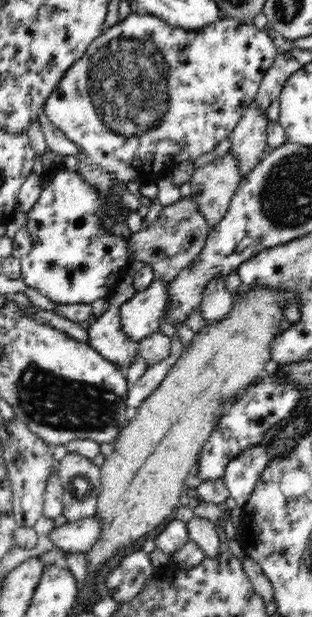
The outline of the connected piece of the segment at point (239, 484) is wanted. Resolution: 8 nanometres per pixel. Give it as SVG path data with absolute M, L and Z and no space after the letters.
M256 444L228 464L222 479L237 506L243 507L250 500L256 482L270 462L266 447Z

